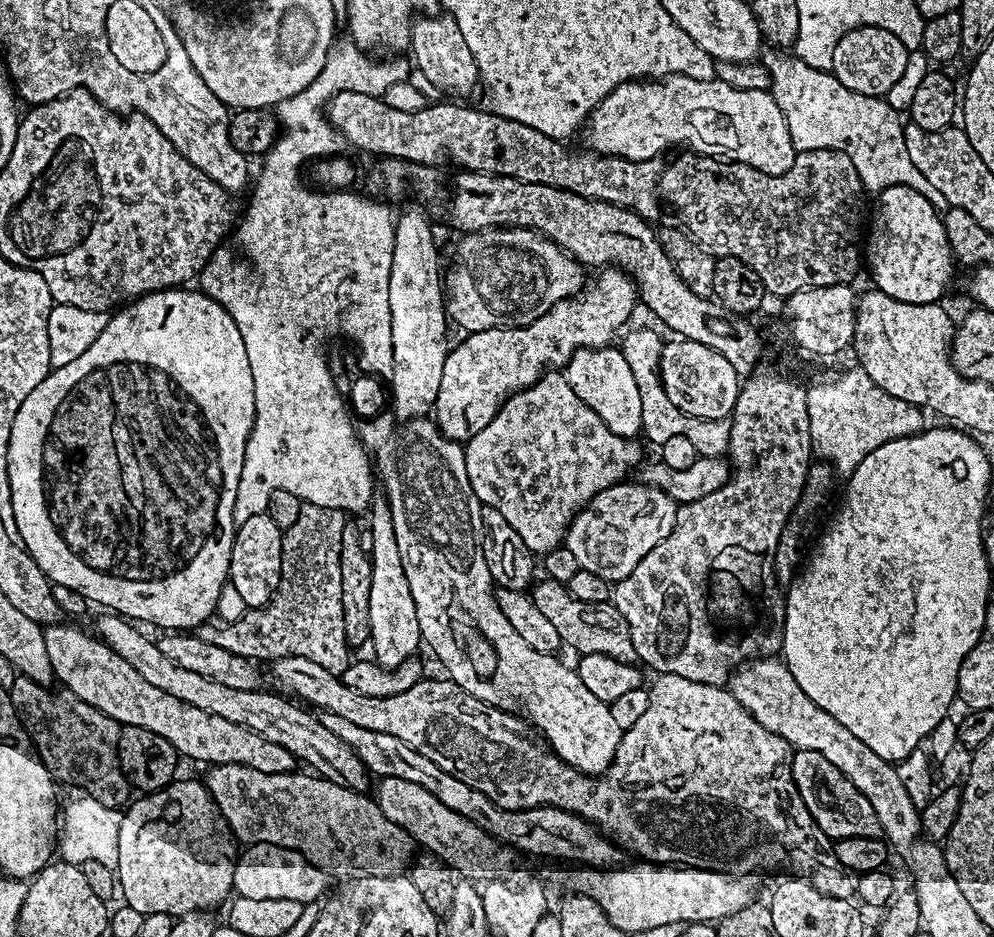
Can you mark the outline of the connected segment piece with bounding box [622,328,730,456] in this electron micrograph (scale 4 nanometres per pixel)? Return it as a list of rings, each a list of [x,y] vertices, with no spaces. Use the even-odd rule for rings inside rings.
[[[636,328],[622,343],[622,351],[626,362],[630,362],[630,370],[634,370],[634,378],[638,382],[638,390],[644,396],[642,402],[642,432],[653,446],[666,442],[666,438],[686,438],[693,444],[694,450],[701,456],[724,456],[730,448],[730,423],[728,420],[699,420],[688,416],[666,394],[660,382],[660,355],[665,341],[652,328]]]

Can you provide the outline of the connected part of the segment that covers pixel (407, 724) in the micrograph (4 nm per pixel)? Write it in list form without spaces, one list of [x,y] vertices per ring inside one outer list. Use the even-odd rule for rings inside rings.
[[[287,656],[281,660],[271,661],[270,668],[272,668],[272,676],[276,679],[275,687],[279,689],[281,693],[287,694],[289,697],[295,698],[297,701],[303,702],[305,705],[311,706],[313,709],[319,710],[320,712],[329,712],[330,714],[338,714],[338,718],[346,718],[346,722],[354,722],[354,726],[366,726],[366,730],[378,730],[378,734],[394,734],[394,738],[398,738],[402,742],[406,742],[406,746],[410,746],[419,754],[422,758],[430,758],[430,762],[434,762],[434,766],[438,766],[442,770],[446,770],[446,774],[454,774],[454,778],[458,778],[462,782],[466,782],[466,786],[470,786],[474,790],[478,790],[478,794],[486,794],[486,798],[490,798],[490,802],[494,802],[500,808],[506,810],[522,810],[525,812],[527,808],[538,808],[541,806],[547,806],[550,808],[560,808],[564,812],[572,812],[575,816],[580,816],[583,820],[588,821],[589,824],[596,825],[605,836],[611,838],[625,853],[633,852],[636,858],[639,858],[644,862],[651,862],[654,864],[667,864],[669,866],[683,866],[685,868],[705,868],[711,872],[725,872],[730,876],[747,876],[749,874],[757,874],[756,872],[768,872],[771,868],[784,868],[789,864],[793,868],[797,877],[803,878],[810,881],[813,886],[816,887],[822,894],[830,894],[830,898],[842,898],[843,900],[852,900],[854,896],[854,880],[850,875],[848,869],[843,868],[835,856],[830,851],[829,841],[826,839],[824,831],[814,822],[814,818],[810,814],[810,810],[806,810],[806,802],[802,802],[802,794],[798,794],[798,786],[794,782],[792,777],[792,753],[794,751],[791,744],[786,742],[786,738],[778,738],[778,734],[770,734],[770,730],[766,730],[766,726],[762,726],[751,716],[751,714],[745,710],[740,703],[738,703],[732,696],[731,691],[727,687],[718,684],[703,684],[702,682],[690,682],[690,678],[678,678],[678,674],[660,674],[655,677],[656,681],[650,684],[648,688],[648,697],[650,698],[650,706],[646,706],[646,711],[643,712],[642,718],[638,718],[638,722],[634,722],[634,726],[623,729],[620,745],[616,751],[616,756],[612,760],[612,765],[608,767],[605,772],[600,776],[587,776],[585,772],[579,772],[574,770],[574,766],[570,766],[565,760],[561,760],[555,752],[551,750],[545,750],[539,748],[536,744],[531,744],[522,733],[516,732],[515,724],[516,720],[503,708],[495,708],[493,704],[487,704],[482,702],[478,698],[474,698],[470,694],[466,694],[466,690],[462,690],[462,686],[458,686],[453,680],[447,678],[439,678],[440,680],[428,680],[429,678],[422,678],[414,686],[410,686],[410,690],[402,690],[402,694],[394,694],[393,696],[387,696],[386,698],[366,698],[362,694],[358,694],[358,690],[350,690],[350,686],[346,686],[340,681],[339,675],[332,673],[330,670],[322,670],[322,666],[318,666],[318,662],[310,662],[308,658],[298,658],[297,656]]]

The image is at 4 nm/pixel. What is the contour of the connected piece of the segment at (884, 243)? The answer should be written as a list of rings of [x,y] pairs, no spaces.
[[[890,186],[879,189],[876,209],[872,212],[866,224],[866,238],[868,245],[862,248],[862,256],[866,261],[866,270],[872,275],[875,291],[886,294],[890,298],[898,298],[898,302],[911,304],[934,304],[943,301],[944,291],[952,280],[954,257],[950,245],[950,238],[944,229],[944,222],[937,205],[931,204],[916,190],[908,186]]]

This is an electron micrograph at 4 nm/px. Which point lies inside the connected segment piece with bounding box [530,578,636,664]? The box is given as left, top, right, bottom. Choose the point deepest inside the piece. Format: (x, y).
(588, 628)

